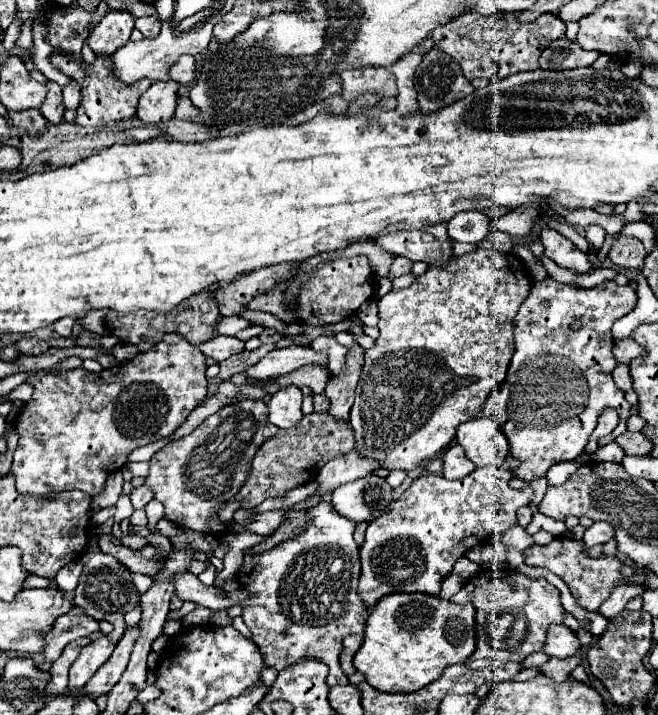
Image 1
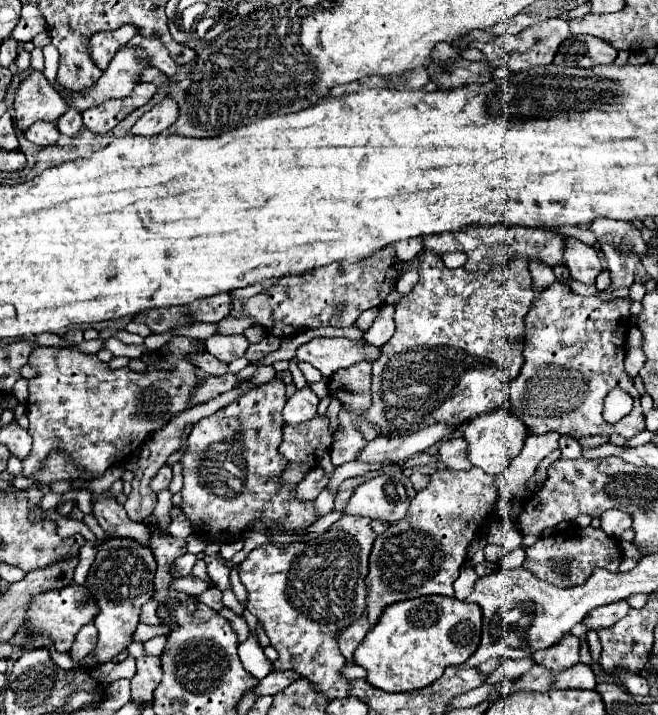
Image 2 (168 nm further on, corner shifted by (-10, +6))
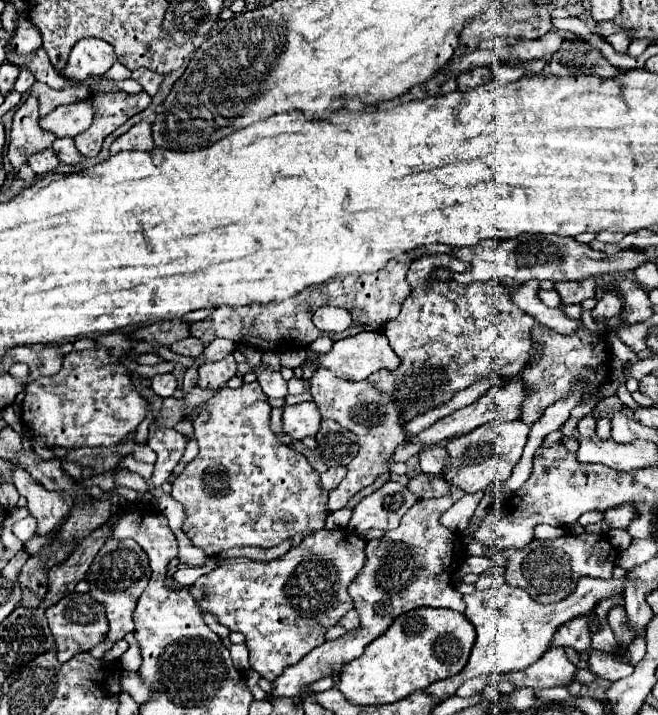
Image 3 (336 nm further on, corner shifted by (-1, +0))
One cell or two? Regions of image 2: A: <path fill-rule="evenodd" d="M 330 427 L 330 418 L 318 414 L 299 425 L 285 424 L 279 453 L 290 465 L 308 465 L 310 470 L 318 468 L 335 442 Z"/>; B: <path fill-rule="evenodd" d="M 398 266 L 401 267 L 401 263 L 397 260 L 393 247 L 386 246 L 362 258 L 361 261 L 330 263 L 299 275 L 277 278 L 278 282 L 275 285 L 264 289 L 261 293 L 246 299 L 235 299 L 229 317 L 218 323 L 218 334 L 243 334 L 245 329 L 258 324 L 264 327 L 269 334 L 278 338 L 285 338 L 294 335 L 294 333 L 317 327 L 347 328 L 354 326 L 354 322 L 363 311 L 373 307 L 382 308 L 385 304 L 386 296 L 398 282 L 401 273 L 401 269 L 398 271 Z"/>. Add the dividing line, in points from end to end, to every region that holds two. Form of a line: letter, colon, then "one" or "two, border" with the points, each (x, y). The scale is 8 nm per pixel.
A: one
B: two, border (229, 316), (249, 315), (256, 323)

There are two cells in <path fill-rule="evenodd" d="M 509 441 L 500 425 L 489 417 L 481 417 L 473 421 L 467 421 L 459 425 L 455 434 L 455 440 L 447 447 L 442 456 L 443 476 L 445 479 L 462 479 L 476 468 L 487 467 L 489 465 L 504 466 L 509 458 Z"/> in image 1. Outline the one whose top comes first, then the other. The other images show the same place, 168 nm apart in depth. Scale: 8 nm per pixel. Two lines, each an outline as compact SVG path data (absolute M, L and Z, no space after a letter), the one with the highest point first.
M489 417L460 424L454 441L462 446L466 457L477 468L504 466L509 458L509 441L500 425Z
M455 441L447 447L443 454L441 458L444 463L442 475L445 479L462 479L470 475L470 473L477 468L474 463L466 457L462 446Z

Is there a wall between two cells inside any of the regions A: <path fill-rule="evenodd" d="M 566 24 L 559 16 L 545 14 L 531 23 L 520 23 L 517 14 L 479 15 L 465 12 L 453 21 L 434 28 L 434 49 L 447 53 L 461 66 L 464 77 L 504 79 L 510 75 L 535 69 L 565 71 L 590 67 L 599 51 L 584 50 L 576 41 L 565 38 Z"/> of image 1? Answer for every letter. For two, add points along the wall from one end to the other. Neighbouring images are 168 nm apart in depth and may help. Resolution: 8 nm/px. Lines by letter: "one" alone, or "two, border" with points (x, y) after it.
A: two, border (564, 38), (560, 37), (553, 41), (539, 55), (539, 67)

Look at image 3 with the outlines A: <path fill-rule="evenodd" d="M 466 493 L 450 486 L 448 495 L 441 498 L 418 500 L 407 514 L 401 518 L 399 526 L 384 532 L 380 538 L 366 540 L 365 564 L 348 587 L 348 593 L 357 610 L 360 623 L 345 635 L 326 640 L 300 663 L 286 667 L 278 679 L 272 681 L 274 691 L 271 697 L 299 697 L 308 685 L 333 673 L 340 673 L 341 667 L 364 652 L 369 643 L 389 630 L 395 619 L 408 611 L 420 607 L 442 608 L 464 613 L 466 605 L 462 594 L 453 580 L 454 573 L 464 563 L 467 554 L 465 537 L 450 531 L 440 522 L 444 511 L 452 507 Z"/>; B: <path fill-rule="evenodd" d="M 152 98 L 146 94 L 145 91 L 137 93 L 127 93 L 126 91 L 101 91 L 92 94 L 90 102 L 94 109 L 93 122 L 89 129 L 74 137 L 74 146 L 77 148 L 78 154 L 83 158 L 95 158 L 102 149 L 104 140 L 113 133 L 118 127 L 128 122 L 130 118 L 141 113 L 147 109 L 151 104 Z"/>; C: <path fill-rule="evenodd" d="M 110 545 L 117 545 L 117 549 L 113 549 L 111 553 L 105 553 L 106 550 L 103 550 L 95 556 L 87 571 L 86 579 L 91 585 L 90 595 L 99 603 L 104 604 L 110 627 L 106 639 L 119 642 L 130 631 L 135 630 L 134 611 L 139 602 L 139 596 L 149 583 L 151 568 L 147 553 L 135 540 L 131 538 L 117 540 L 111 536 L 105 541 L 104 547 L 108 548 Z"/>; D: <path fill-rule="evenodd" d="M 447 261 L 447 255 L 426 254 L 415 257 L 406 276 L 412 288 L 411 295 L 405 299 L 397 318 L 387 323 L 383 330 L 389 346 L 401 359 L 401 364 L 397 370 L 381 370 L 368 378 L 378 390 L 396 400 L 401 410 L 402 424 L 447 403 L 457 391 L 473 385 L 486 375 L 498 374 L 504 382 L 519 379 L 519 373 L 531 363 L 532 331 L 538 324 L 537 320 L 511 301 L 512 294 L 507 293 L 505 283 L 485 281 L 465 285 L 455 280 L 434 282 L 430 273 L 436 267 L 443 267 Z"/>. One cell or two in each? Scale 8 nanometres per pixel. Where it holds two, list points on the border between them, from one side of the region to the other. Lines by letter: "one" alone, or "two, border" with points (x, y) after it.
A: one
B: one
C: one
D: one

